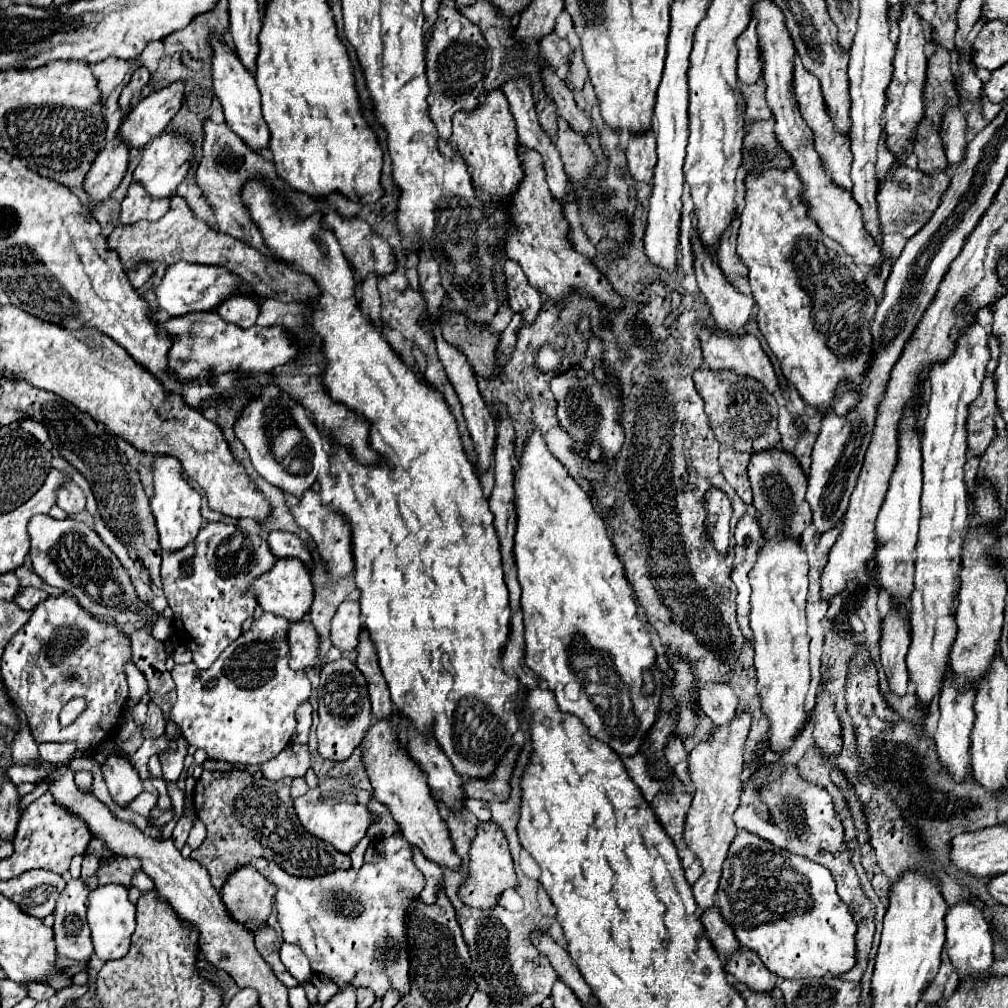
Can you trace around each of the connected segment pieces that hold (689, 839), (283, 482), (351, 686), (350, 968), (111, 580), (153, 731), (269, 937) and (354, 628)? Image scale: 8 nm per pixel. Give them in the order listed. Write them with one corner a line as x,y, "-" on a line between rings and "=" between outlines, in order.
739,709
731,723
715,727
713,733
709,735
709,739
699,743
689,753
689,775
691,775
691,781
695,783
695,793
693,793
691,809
687,813
685,843
691,851
697,853
697,857
703,865
703,871
705,871
699,877
699,881
693,885
693,895
695,895
699,911
713,907
713,903
715,903
713,897
715,897
715,891
717,891
719,879
721,879
721,867
723,867
723,861
727,859
729,845
733,843
733,839
737,835
737,827
731,817
733,817
735,809
739,807
743,745
745,745
749,727
751,727
751,713
=
265,385
261,399
253,399
241,411
235,423
235,435
245,445
257,473
281,491
301,499
317,481
319,473
329,473
329,455
323,449
323,437
307,411
289,399
279,387
=
349,659
327,663
321,669
321,685
317,689
317,701
319,701
319,725
317,725
319,755
331,761
349,759
351,753
361,745
363,735
373,723
365,677
=
387,837
375,841
365,851
365,861
359,871
335,871
321,877
293,877
275,863
269,863
269,881
277,885
275,907
279,913
279,925
283,929
285,943
299,945
311,961
311,969
317,975
331,979
337,987
353,985
355,989
367,987
377,999
389,989
399,991
399,999
409,995
409,951
407,951
407,911
409,903
421,895
423,873
413,863
411,845
403,837
=
35,515
29,521
29,535
29,557
33,561
33,569
47,585
77,597
81,607
97,619
111,619
117,625
131,623
135,629
151,627
153,617
147,613
145,603
141,603
139,609
139,597
127,571
123,569
115,553
101,541
101,537
91,527
73,519
57,521
49,515
=
149,701
147,721
145,721
145,727
143,727
143,737
161,737
165,733
163,725
165,725
165,719
163,719
161,709
153,701
=
265,925
265,927
261,927
261,931
257,931
257,935
255,935
255,947
257,947
257,951
261,953
261,957
269,963
269,967
273,969
273,973
277,975
277,979
281,981
281,983
285,983
285,987
297,987
299,983
289,975
289,971
285,969
285,965
281,963
281,959
279,959
279,947
281,947
281,941
279,941
279,937
277,937
277,933
269,927
269,925
=
343,601
333,617
331,643
341,651
353,651
359,643
361,631
363,631
363,623
359,617
359,603

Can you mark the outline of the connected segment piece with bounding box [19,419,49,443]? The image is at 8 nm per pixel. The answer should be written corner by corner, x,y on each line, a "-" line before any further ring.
25,419
20,421
19,427
21,427
23,431
31,433
31,435
33,435
38,441
41,441
41,443
46,442
49,438
47,428
41,422
35,422
32,419

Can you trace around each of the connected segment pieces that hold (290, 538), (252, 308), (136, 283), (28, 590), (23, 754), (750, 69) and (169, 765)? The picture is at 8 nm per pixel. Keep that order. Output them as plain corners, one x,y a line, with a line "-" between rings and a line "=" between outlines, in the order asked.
271,531
269,539
267,539
273,555
277,559
285,559
285,557
297,557
301,559
309,569
313,567
313,555
309,551
309,547
293,533
285,533
285,531
=
227,299
225,303
221,303
217,313
223,321
247,329
255,325
255,319
259,315
259,303
253,303
253,299
=
145,263
145,267
133,267
133,271
129,271
127,275
129,275
131,285
133,285
135,289
139,289
139,287
143,287
143,285
149,281
149,277
153,275
153,267
151,267
149,263
=
25,587
21,589
21,593
15,597
15,603
21,605
23,611
33,611
41,601
45,601
49,597
49,593
35,589
35,587
=
21,715
21,725
23,729
15,735
15,741
11,745
11,751
13,751
13,761
15,763
21,763
21,765
27,765
31,759
37,759
37,743
35,739
31,737
31,731
25,727
25,715
=
751,19
749,27
737,37
739,47
739,59
737,59
737,75
741,83
755,83
761,75
763,63
759,55
759,37
757,37
757,21
=
177,739
177,745
169,751
163,751
159,755
161,761
161,769
163,769
163,779
165,781
175,781
179,777
179,773
183,771
183,759
187,755
187,743
185,739

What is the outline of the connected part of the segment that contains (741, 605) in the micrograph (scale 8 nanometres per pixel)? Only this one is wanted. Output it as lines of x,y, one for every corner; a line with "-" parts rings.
747,513
739,519
737,529
735,529
735,561
733,561
733,571
731,579
737,585
737,623
739,629
743,631
743,637
747,643
753,641
753,631
749,627
749,577
747,573
751,571
753,563
757,561
757,541
763,537
761,527
757,521
753,521

